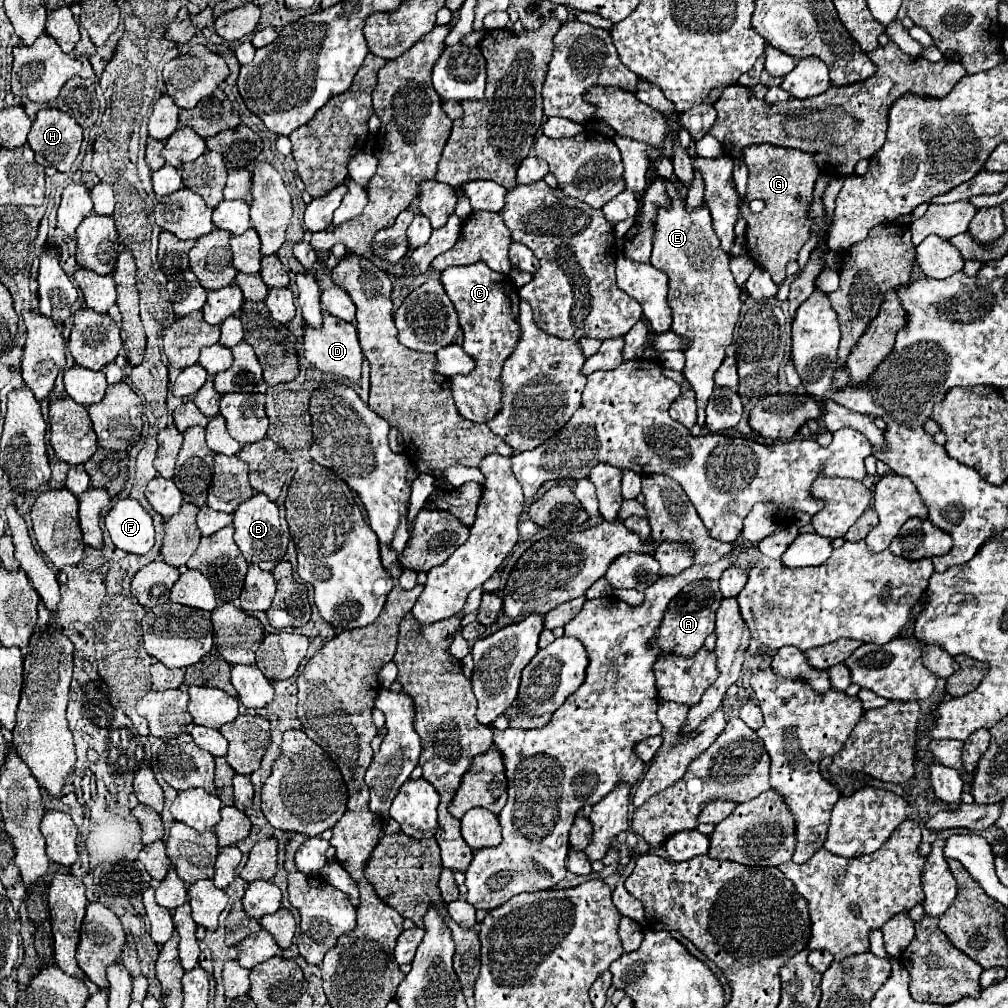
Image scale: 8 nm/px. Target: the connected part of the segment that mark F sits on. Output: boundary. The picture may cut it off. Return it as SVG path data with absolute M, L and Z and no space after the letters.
M132 497L118 499L106 515L106 531L118 549L146 555L154 545L150 513Z

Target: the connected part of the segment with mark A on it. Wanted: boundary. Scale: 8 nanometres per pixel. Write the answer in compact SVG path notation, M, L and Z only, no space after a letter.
M692 581L688 583L668 605L656 635L650 639L650 647L658 649L658 655L694 655L704 639L714 631L714 613L722 601L722 593L718 589L718 581Z

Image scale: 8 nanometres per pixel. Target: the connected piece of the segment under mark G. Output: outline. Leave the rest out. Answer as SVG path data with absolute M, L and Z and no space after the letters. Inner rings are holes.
M770 143L746 147L744 161L748 165L748 187L740 211L748 223L746 249L748 255L752 255L752 259L770 273L772 281L780 285L786 277L784 273L786 263L796 261L802 245L808 241L810 223L808 223L806 207L808 207L808 199L812 197L812 189L820 171L812 155L800 149L776 147ZM752 199L762 199L766 207L760 213L752 213L748 207Z

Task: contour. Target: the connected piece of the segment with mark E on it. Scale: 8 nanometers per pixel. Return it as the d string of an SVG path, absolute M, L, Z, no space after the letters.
M668 181L666 183L668 195L672 199L670 209L658 209L656 217L656 237L654 237L654 251L652 251L652 265L660 271L664 271L670 279L670 289L668 289L668 307L672 309L672 325L670 329L688 339L688 349L684 349L686 365L684 365L684 377L690 383L690 387L696 393L696 405L698 405L698 425L704 425L704 409L708 403L708 397L714 391L714 371L722 365L726 357L726 349L732 343L732 329L738 321L740 313L740 287L736 287L732 279L732 271L728 267L730 257L722 251L720 241L712 229L712 219L708 207L700 207L692 213L684 211L684 201L680 199L680 191Z

